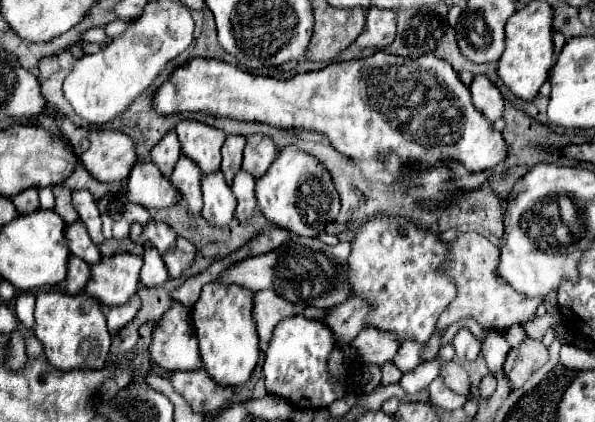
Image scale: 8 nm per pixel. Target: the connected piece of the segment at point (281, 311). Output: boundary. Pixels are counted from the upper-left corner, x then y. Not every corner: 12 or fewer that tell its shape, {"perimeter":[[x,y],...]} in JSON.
{"perimeter":[[258,291],[254,319],[266,351],[280,319],[294,317],[294,305],[274,291]]}

